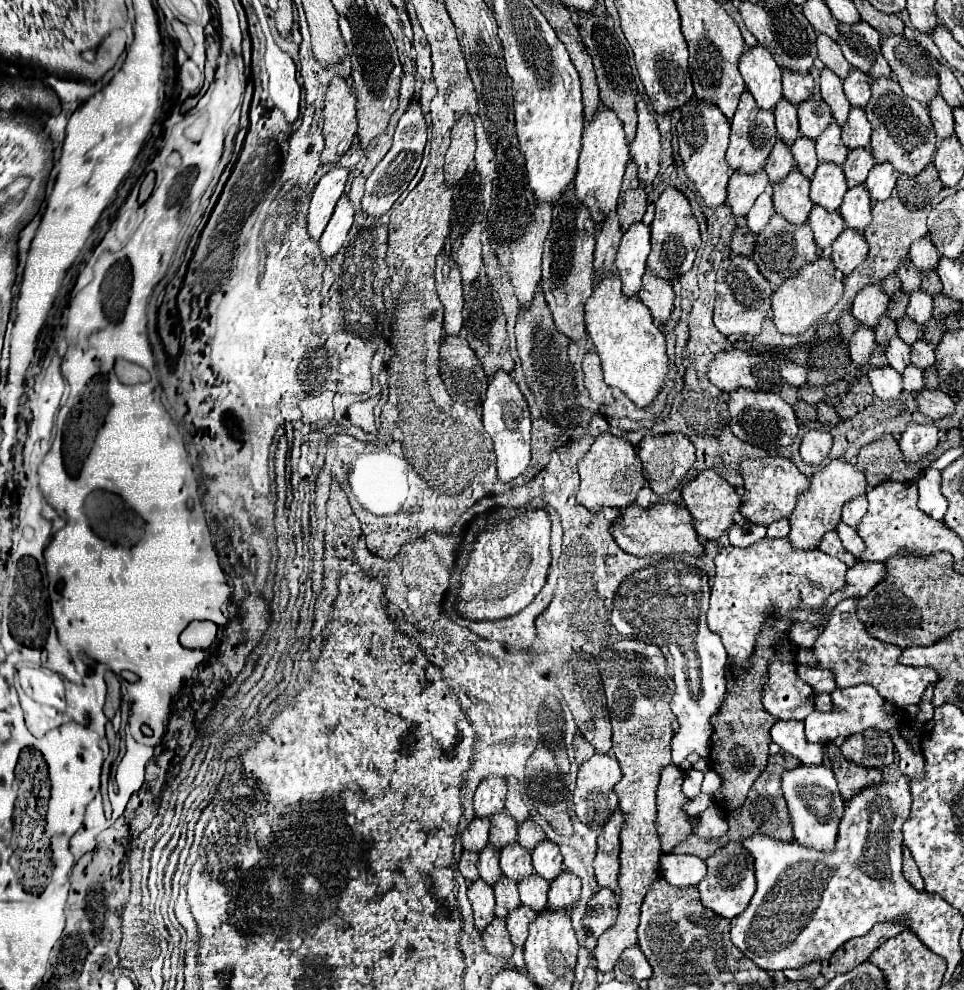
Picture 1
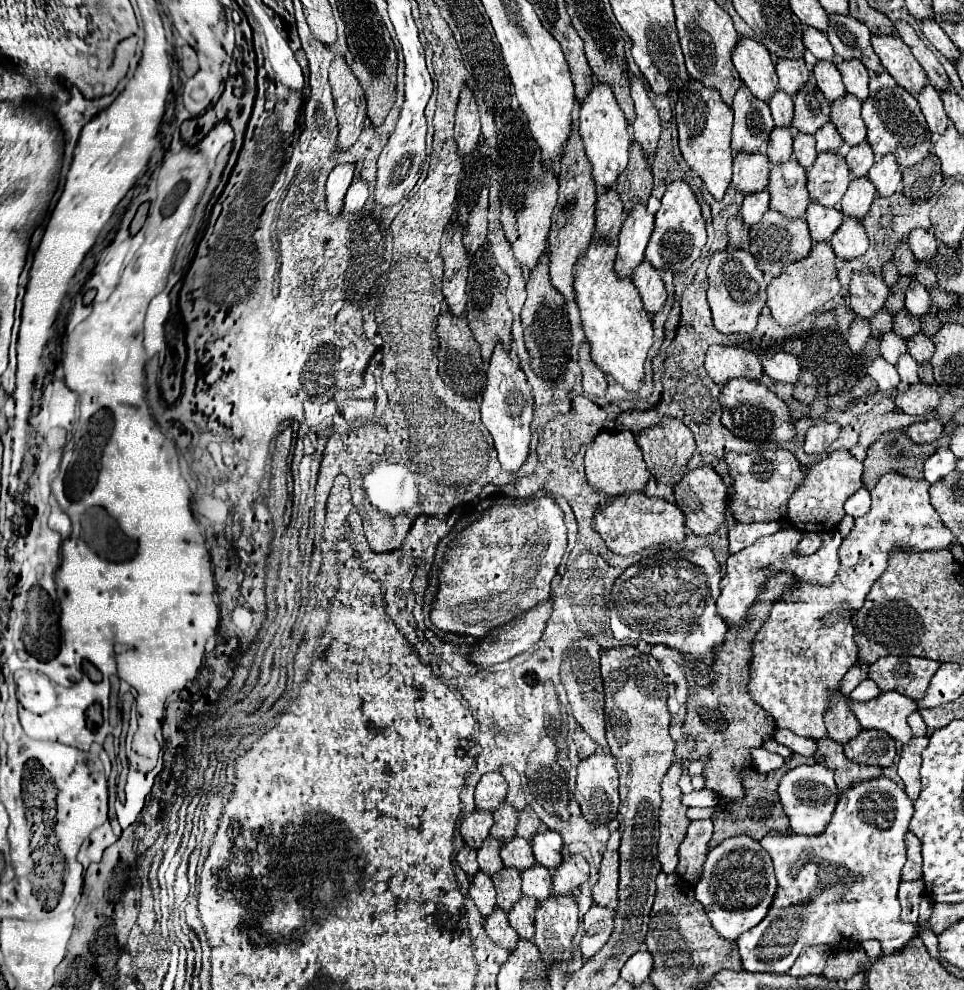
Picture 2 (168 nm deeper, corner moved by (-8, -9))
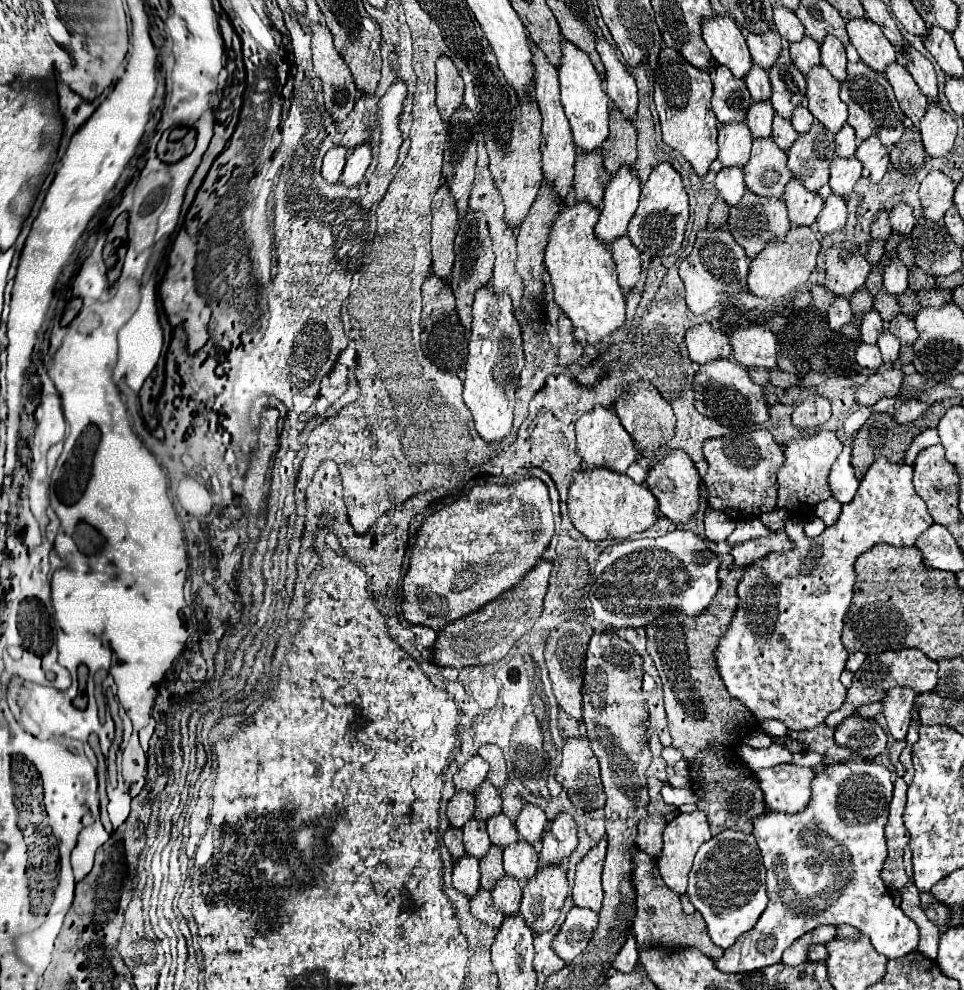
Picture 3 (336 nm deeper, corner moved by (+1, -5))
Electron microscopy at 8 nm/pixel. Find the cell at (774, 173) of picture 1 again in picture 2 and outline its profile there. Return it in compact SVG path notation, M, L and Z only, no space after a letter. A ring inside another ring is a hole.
M775 127L771 131L771 141L767 145L767 157L771 163L783 163L789 161L793 155L793 139L787 127Z

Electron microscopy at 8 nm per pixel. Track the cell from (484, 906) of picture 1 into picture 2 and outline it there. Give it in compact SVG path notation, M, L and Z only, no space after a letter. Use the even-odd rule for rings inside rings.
M475 873L469 885L469 897L475 905L495 905L495 887L487 873Z

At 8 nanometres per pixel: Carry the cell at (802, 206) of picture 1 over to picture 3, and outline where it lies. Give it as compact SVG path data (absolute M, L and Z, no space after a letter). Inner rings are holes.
M754 139L752 157L744 169L744 181L748 189L760 197L780 199L788 181L792 179L786 161L788 155L772 139Z

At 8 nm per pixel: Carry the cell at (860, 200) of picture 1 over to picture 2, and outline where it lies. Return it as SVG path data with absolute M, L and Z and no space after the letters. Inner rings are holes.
M869 177L851 179L851 185L847 187L847 193L841 199L841 211L847 217L863 221L863 217L867 215L867 209L871 207L873 197L875 197L875 187L871 185Z

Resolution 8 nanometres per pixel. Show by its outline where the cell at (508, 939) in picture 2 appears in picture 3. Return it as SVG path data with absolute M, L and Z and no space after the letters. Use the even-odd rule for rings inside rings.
M480 889L480 891L476 893L476 897L470 899L470 905L472 905L472 913L474 913L474 917L476 917L478 921L482 921L482 923L486 923L486 925L490 925L490 927L494 927L494 929L498 929L498 927L502 925L504 915L498 913L498 909L494 909L490 891Z

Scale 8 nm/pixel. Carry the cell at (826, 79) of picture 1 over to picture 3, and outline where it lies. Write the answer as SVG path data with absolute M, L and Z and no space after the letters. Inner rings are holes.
M808 35L800 43L790 43L790 57L804 75L822 63L820 45L814 43L812 37L808 37Z

